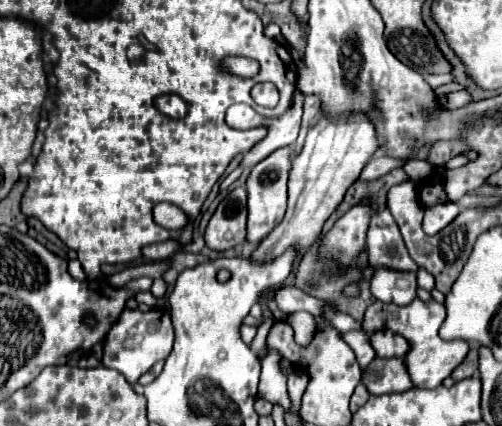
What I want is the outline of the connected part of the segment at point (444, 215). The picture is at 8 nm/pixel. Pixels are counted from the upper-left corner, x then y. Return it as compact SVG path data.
M446 202L446 204L436 204L432 208L428 208L424 212L424 222L422 222L422 230L430 236L430 234L438 234L444 226L448 226L456 214L460 212L456 202Z

